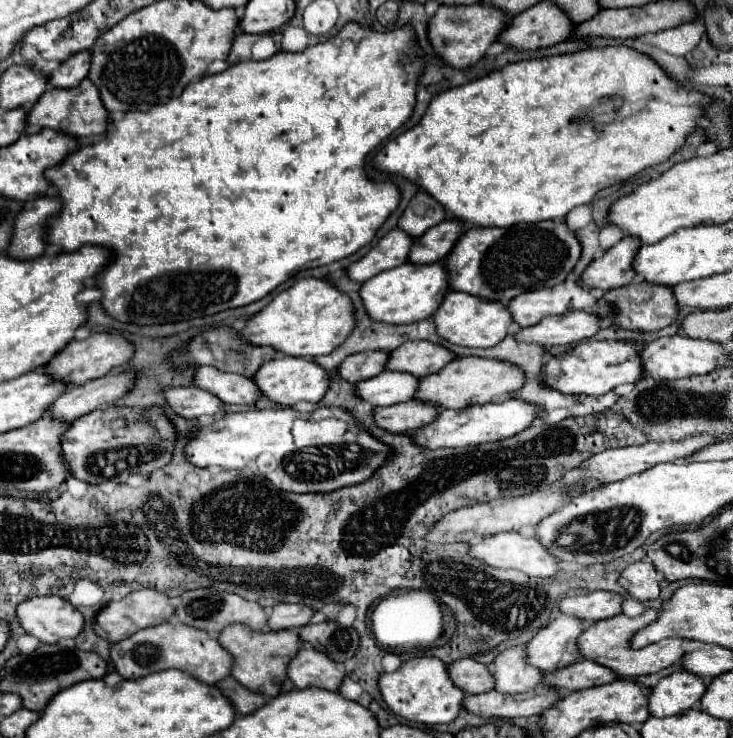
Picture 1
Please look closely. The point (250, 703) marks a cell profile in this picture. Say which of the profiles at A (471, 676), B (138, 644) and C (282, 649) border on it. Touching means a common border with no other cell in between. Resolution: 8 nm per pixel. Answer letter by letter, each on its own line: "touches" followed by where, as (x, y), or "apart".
A: apart
B: touches (223, 679)
C: touches (248, 687)

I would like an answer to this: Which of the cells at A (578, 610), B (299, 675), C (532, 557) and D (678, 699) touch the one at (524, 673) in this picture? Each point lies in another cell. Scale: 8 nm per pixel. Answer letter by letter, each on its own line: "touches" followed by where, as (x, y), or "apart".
A: apart
B: apart
C: apart
D: apart

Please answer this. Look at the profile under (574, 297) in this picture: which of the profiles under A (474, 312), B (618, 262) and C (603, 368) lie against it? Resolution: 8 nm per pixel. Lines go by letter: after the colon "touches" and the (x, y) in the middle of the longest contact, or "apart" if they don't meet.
A: touches (510, 316)
B: touches (582, 285)
C: apart

